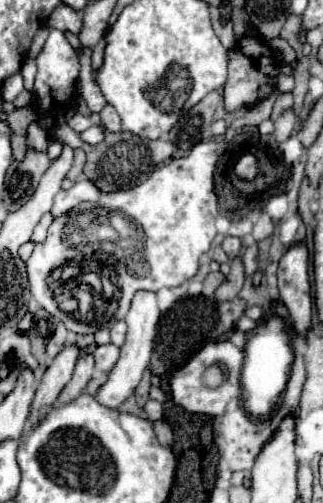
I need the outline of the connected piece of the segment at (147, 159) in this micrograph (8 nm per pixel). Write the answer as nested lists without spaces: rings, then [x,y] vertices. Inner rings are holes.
[[[107,132],[105,140],[95,144],[95,146],[79,140],[79,148],[87,154],[87,164],[83,170],[85,178],[95,182],[95,186],[101,192],[117,192],[117,190],[129,190],[131,186],[145,182],[153,174],[157,160],[165,160],[173,154],[175,144],[163,142],[163,140],[153,142],[153,140],[141,138],[137,134],[131,134],[131,132]]]

